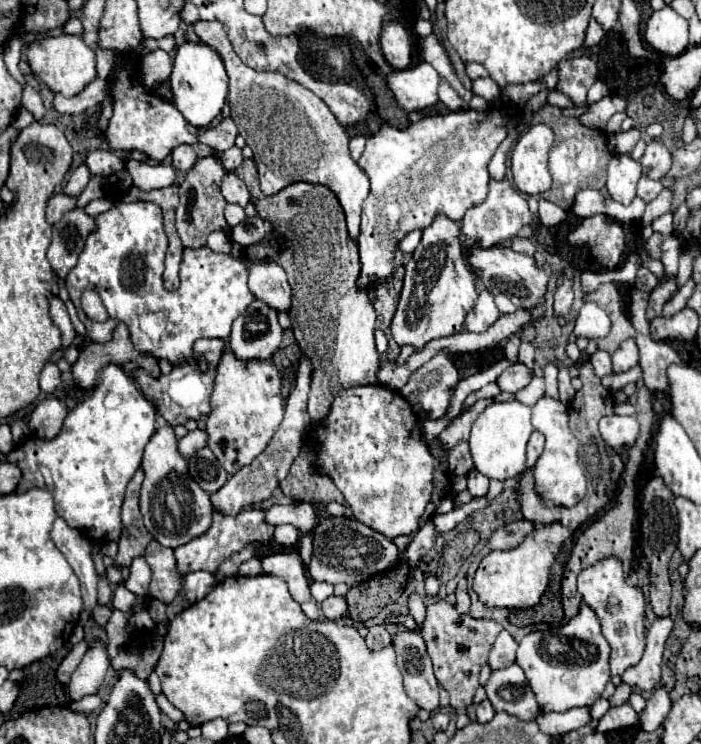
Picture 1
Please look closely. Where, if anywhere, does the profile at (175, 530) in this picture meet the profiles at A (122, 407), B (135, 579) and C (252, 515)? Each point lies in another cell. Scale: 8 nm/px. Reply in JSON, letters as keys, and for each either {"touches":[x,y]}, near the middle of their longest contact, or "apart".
{"A":{"touches":[146,444]},"B":"apart","C":{"touches":[198,536]}}

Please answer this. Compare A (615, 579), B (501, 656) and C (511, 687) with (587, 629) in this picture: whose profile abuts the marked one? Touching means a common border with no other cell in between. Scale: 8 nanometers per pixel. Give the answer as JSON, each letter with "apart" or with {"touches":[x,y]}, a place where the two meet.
{"A":{"touches":[601,634]},"B":{"touches":[516,652]},"C":{"touches":[529,685]}}

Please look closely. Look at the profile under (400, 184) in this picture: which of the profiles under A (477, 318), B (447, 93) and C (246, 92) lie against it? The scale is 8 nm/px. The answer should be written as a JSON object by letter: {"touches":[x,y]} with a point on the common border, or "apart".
{"A":"apart","B":{"touches":[458,111]},"C":{"touches":[365,199]}}

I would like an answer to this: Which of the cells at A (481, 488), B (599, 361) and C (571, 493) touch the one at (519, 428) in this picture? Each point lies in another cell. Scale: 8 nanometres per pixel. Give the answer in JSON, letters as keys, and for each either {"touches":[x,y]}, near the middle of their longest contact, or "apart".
{"A":{"touches":[480,472]},"B":"apart","C":{"touches":[530,419]}}

